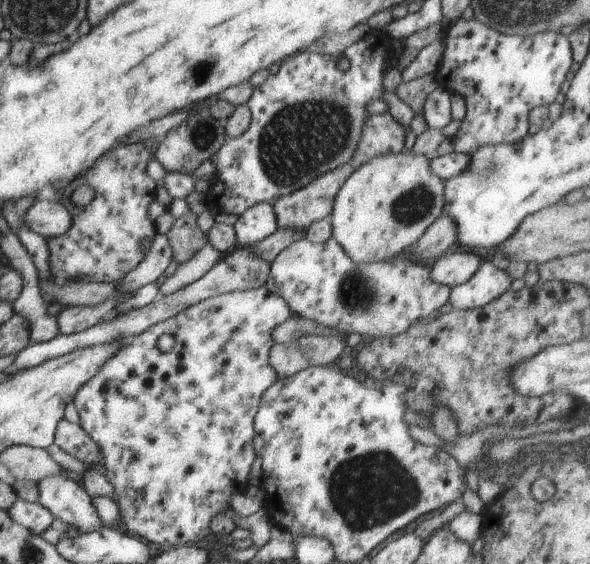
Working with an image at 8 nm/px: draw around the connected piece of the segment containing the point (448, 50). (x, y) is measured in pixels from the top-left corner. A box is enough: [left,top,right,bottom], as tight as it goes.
[435,17,573,154]

